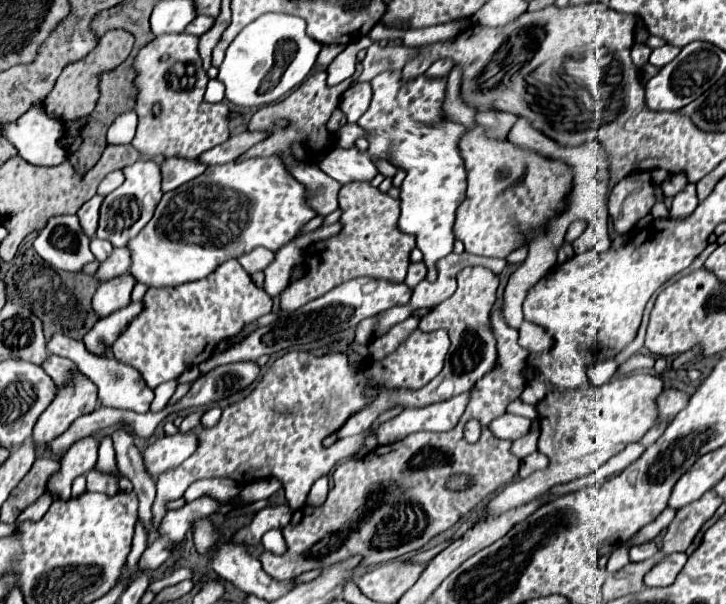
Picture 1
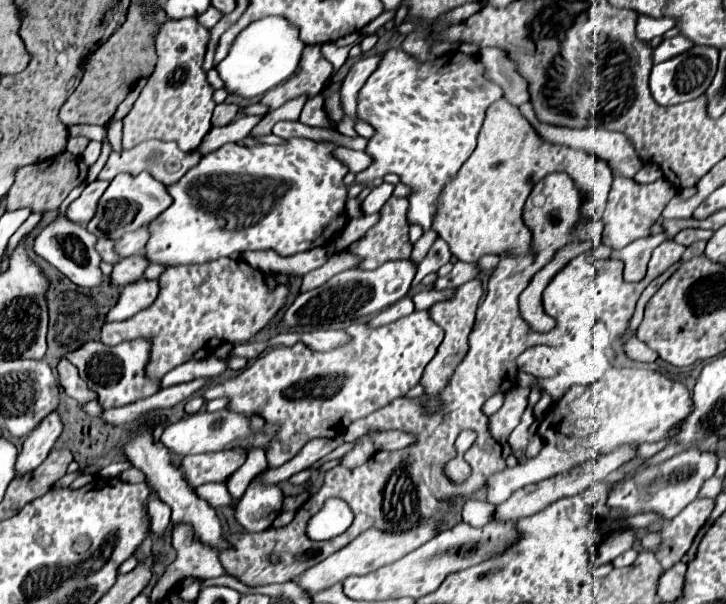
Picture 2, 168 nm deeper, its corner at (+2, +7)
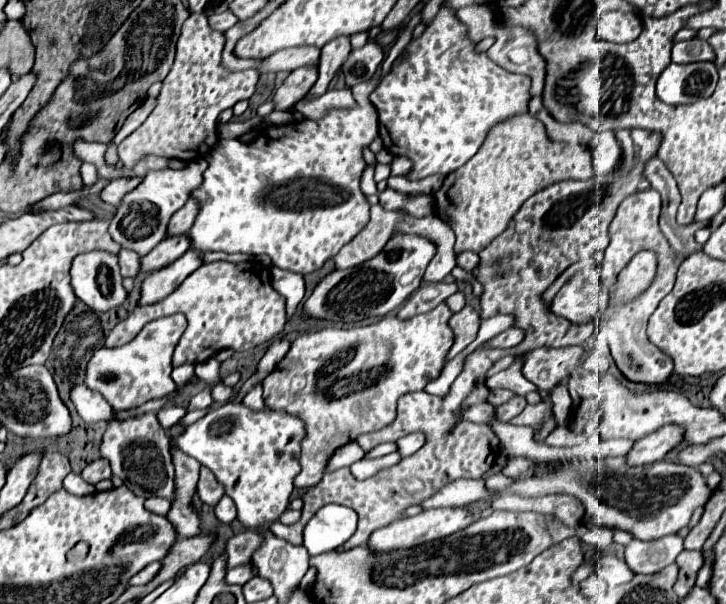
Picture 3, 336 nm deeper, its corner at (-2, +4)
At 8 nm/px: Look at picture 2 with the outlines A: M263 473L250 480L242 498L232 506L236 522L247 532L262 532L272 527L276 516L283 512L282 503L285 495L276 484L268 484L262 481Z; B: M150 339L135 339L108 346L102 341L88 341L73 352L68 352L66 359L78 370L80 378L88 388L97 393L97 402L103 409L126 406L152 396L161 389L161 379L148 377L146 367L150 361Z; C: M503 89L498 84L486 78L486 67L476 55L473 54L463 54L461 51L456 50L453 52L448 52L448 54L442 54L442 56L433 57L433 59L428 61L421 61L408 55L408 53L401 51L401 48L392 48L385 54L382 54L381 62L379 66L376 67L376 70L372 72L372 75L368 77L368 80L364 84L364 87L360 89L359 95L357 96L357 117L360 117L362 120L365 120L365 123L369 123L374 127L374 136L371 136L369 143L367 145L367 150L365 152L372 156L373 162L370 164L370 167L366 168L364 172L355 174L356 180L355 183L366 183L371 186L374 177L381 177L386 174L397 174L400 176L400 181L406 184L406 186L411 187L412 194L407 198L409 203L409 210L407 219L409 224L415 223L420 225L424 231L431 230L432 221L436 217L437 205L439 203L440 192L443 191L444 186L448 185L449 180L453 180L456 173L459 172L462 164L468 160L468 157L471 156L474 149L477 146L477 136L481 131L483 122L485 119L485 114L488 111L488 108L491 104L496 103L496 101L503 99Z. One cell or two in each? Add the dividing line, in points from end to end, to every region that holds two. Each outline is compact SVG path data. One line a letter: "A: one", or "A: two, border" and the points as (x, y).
A: one
B: one
C: one

